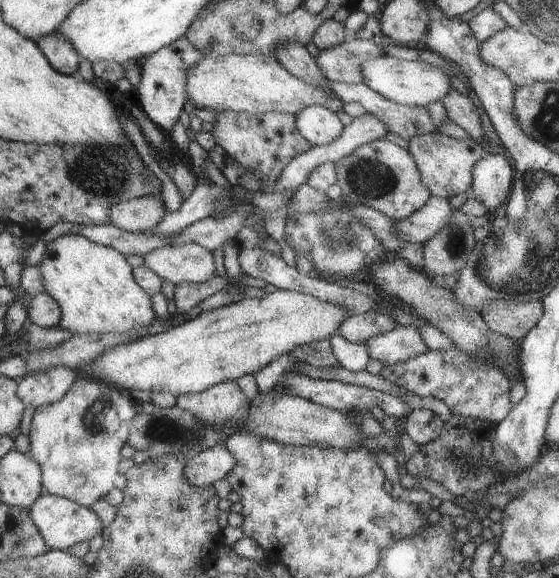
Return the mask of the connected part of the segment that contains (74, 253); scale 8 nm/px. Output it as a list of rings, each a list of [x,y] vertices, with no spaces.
[[[66,234],[47,242],[39,264],[45,292],[61,307],[59,325],[74,334],[123,334],[141,330],[157,316],[152,311],[151,295],[134,279],[127,257],[82,234]]]

